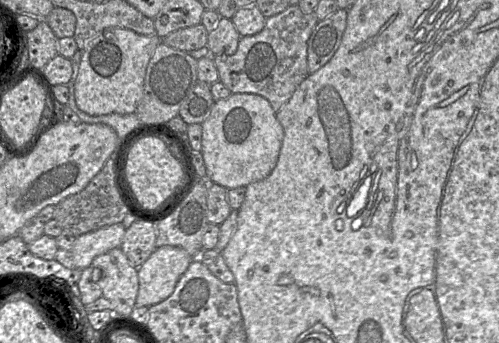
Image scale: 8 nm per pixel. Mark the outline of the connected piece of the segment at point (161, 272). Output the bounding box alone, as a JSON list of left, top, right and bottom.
[136,246,193,307]

